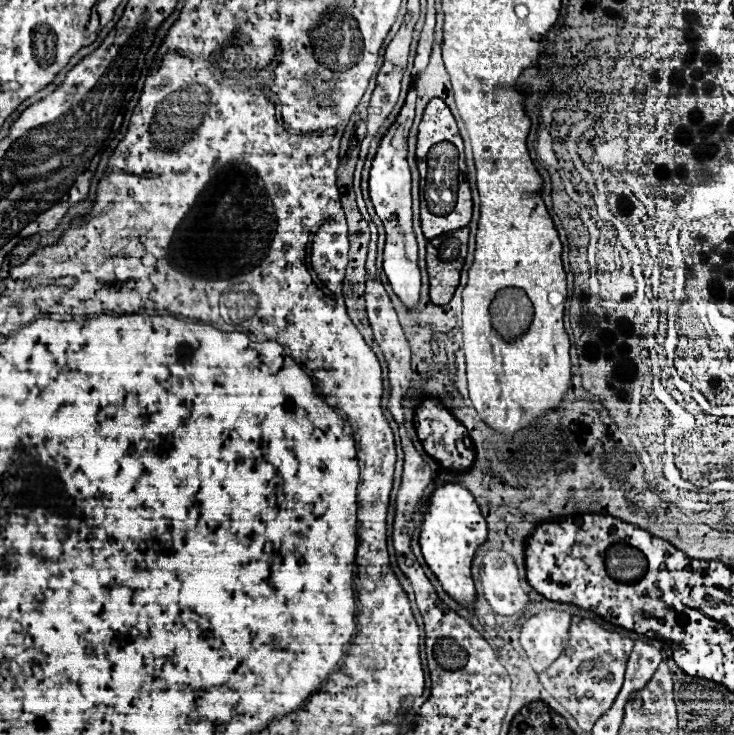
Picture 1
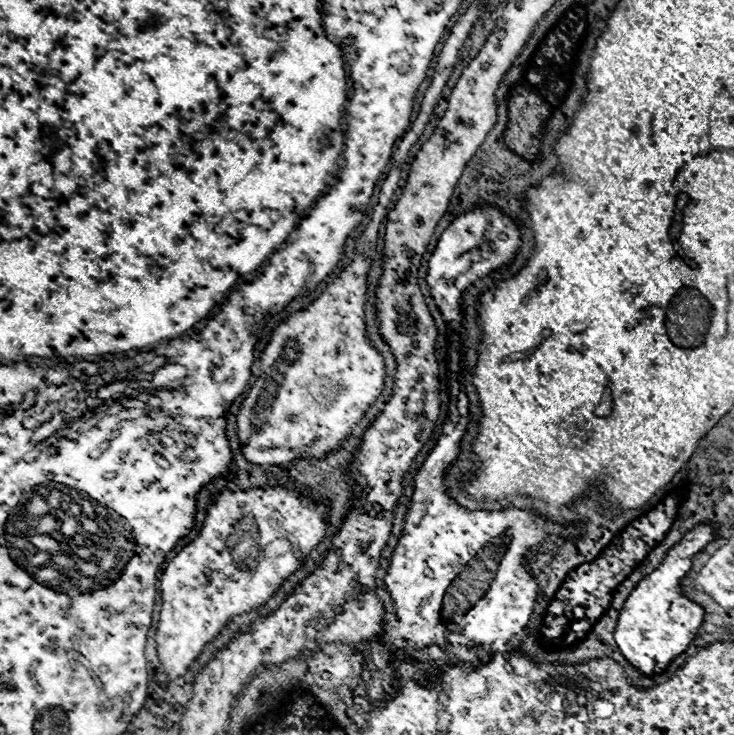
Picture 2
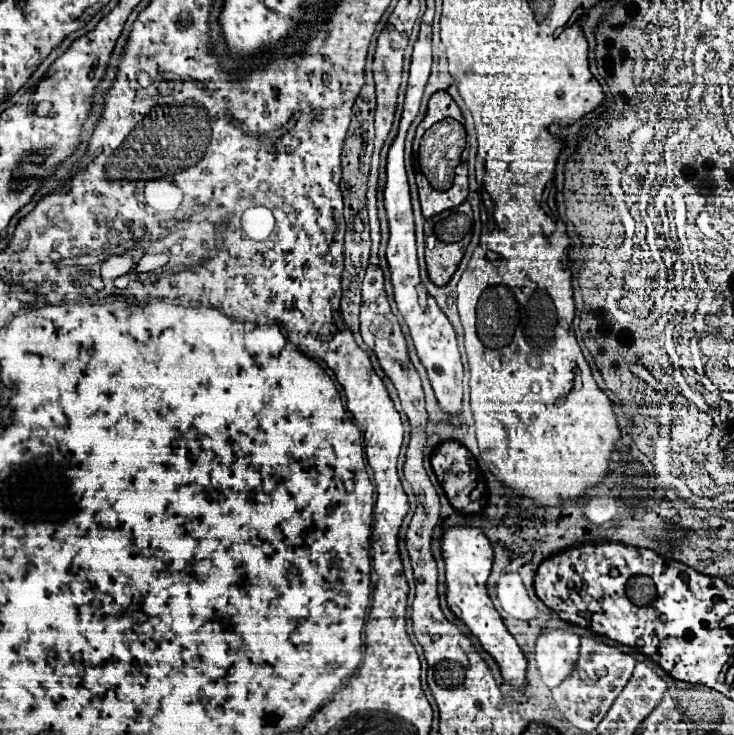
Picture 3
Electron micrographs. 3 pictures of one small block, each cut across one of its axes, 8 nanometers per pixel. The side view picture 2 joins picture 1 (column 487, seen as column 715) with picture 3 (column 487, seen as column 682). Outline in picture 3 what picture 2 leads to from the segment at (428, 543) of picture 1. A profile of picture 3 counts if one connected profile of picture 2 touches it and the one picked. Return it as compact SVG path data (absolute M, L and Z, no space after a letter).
M450 526L442 534L442 558L446 568L446 600L450 610L470 628L470 632L480 640L484 650L496 658L504 680L508 680L516 688L526 686L526 658L518 648L516 640L508 634L500 614L492 606L492 600L486 592L486 580L492 568L490 540L478 528Z

